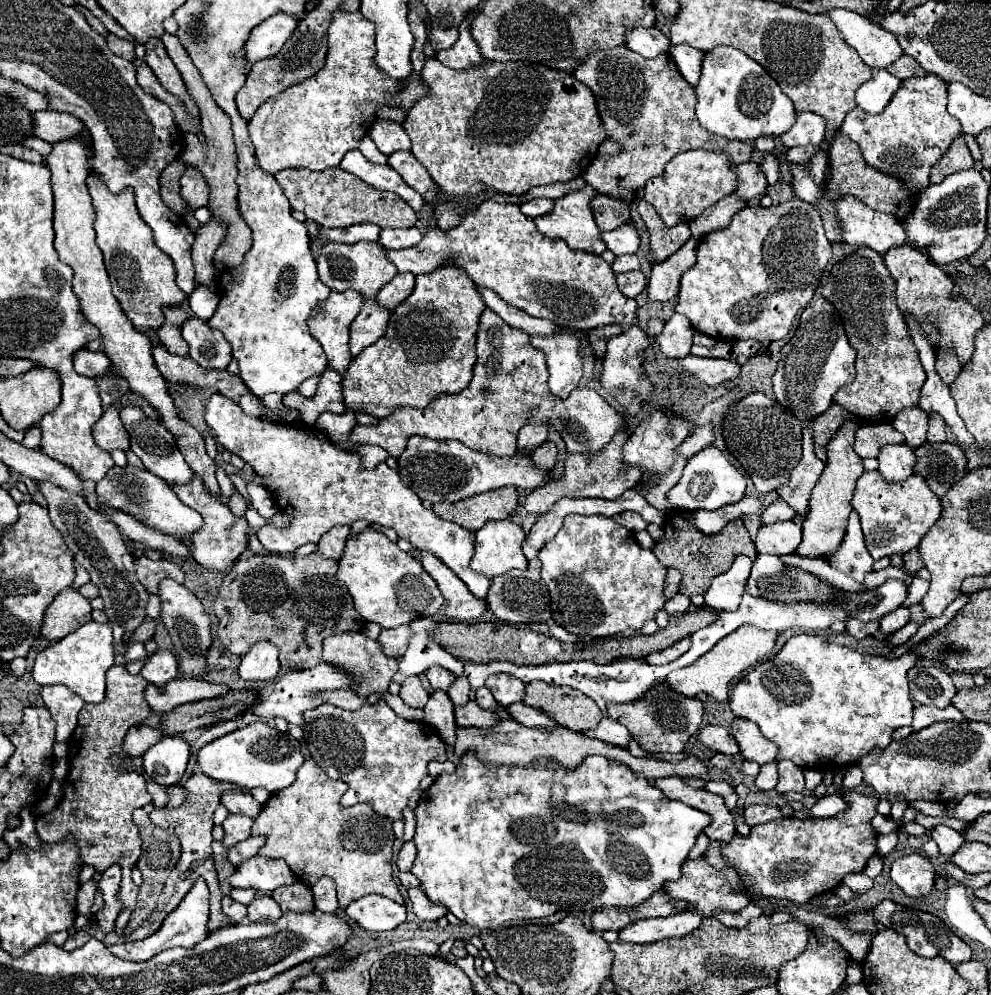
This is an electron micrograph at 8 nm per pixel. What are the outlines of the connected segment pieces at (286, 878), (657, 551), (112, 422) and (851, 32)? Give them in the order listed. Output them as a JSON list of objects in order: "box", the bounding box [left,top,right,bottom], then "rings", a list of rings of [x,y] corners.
[{"box":[228,855,298,893],"rings":[[[254,855],[236,867],[236,871],[228,877],[230,887],[238,889],[256,889],[262,893],[272,893],[282,885],[296,883],[298,877],[292,875],[288,863],[284,859],[268,859],[262,855]]]},{"box":[652,509,758,597],"rings":[[[670,509],[664,517],[662,529],[664,529],[664,537],[660,541],[656,541],[656,547],[652,551],[664,567],[674,567],[682,573],[680,593],[688,595],[688,597],[692,597],[696,593],[706,593],[712,579],[720,573],[726,573],[732,567],[732,563],[736,561],[736,557],[746,555],[754,561],[758,555],[744,521],[732,521],[722,531],[718,531],[714,535],[706,535],[702,531],[696,531],[696,527],[692,525],[692,511]]]},{"box":[94,405,130,453],"rings":[[[112,405],[108,411],[104,411],[100,421],[94,425],[94,439],[96,439],[96,445],[100,445],[108,453],[112,453],[114,449],[128,451],[130,441],[128,441],[126,429],[120,423],[118,405]]]},{"box":[824,9,902,67],"rings":[[[830,9],[824,11],[824,15],[832,19],[848,45],[858,51],[866,65],[888,67],[902,55],[902,47],[896,35],[884,31],[880,25],[874,25],[862,15],[852,13],[848,9]]]}]

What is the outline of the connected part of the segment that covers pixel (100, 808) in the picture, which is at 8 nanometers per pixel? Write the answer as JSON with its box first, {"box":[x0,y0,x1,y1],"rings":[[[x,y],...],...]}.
{"box":[36,667,152,935],"rings":[[[110,667],[108,669],[104,701],[98,705],[84,705],[82,707],[82,711],[78,715],[78,727],[74,729],[74,733],[68,741],[68,745],[70,745],[70,751],[68,751],[70,773],[64,779],[64,797],[52,811],[36,817],[36,833],[46,843],[56,843],[56,841],[62,841],[66,835],[74,835],[78,841],[78,847],[80,847],[80,857],[86,865],[94,865],[96,871],[104,871],[114,863],[118,863],[122,867],[124,877],[122,877],[120,891],[118,891],[118,899],[122,901],[122,911],[116,919],[116,925],[114,925],[114,931],[118,935],[122,935],[122,929],[126,927],[130,913],[136,905],[136,897],[138,897],[138,887],[134,885],[134,881],[130,877],[130,871],[140,857],[140,837],[138,837],[138,831],[136,831],[134,821],[132,821],[132,811],[152,803],[152,795],[148,793],[146,779],[140,773],[116,769],[116,767],[112,767],[108,757],[110,755],[126,757],[126,753],[122,751],[122,739],[124,739],[128,727],[134,723],[140,723],[142,719],[146,719],[152,713],[150,705],[144,699],[146,685],[148,685],[148,681],[144,681],[142,675],[130,675],[126,671],[126,667]]]}

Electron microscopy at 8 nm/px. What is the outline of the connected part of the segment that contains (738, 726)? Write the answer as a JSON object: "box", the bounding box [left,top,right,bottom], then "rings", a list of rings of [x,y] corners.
{"box":[732,719,778,765],"rings":[[[746,719],[732,721],[732,735],[734,735],[744,759],[756,761],[760,765],[774,761],[778,749],[772,741],[764,739],[764,735],[760,733],[760,727],[756,723],[746,721]]]}

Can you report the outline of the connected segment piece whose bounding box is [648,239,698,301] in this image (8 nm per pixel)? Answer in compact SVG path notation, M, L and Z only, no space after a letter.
M690 239L684 243L668 261L652 267L648 281L648 299L650 301L672 301L680 291L680 277L696 263L698 241Z

